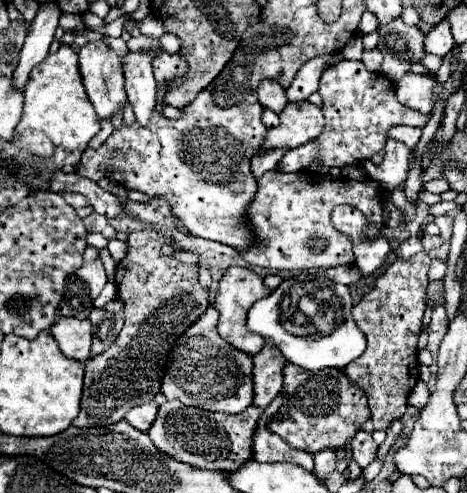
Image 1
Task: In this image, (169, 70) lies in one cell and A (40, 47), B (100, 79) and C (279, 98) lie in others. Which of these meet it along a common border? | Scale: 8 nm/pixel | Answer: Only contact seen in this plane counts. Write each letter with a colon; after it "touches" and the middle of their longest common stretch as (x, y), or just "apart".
A: apart
B: apart
C: apart

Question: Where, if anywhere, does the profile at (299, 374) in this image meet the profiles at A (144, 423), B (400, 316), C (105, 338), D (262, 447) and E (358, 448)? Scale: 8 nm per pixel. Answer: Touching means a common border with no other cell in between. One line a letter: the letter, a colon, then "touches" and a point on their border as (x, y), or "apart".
A: apart
B: touches (361, 388)
C: apart
D: touches (287, 442)
E: touches (354, 435)

